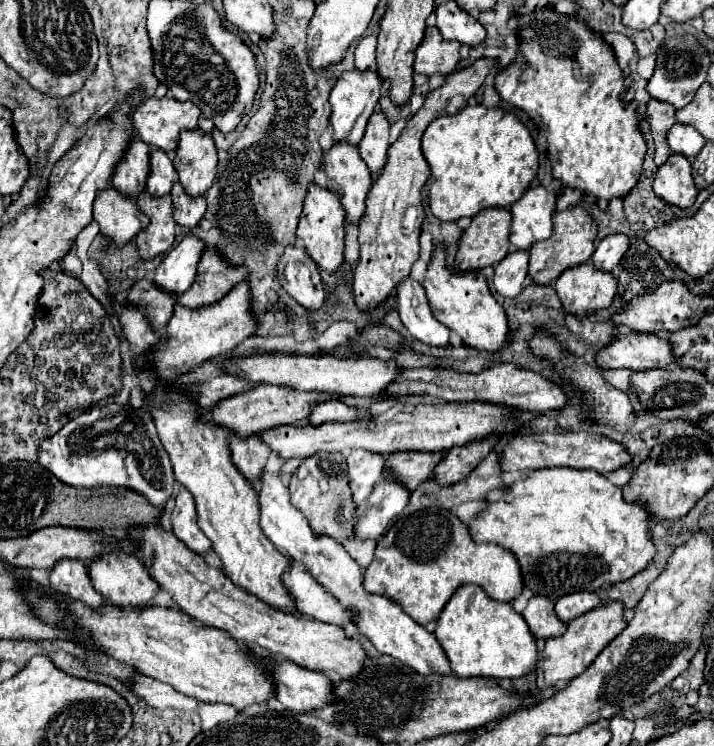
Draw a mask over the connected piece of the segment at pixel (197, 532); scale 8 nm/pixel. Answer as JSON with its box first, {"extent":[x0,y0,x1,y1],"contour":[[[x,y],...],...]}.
{"extent":[172,487,210,555],"contour":[[[180,487],[176,493],[176,505],[172,509],[172,533],[198,555],[210,551],[210,541],[196,523],[196,505],[188,489]]]}

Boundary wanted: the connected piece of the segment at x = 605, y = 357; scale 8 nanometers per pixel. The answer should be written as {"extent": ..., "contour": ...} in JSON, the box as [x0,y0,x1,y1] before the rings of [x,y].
{"extent":[596,333,678,369],"contour":[[[628,333],[620,335],[600,351],[596,357],[600,369],[654,369],[678,365],[672,345],[654,333]]]}

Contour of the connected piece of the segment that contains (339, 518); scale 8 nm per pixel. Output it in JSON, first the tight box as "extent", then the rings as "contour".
{"extent":[288,453,354,545],"contour":[[[316,453],[308,459],[302,459],[300,467],[290,477],[288,489],[292,495],[292,505],[304,513],[310,527],[318,535],[330,535],[342,545],[350,539],[354,527],[354,505],[350,501],[346,457],[342,453]]]}

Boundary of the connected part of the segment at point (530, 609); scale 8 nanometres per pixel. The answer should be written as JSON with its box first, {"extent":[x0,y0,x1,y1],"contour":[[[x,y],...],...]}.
{"extent":[522,597,566,639],"contour":[[[532,597],[526,605],[526,609],[522,611],[522,617],[526,619],[530,631],[538,637],[538,639],[552,639],[552,637],[560,637],[566,631],[566,623],[560,621],[554,613],[554,603],[548,597]]]}

